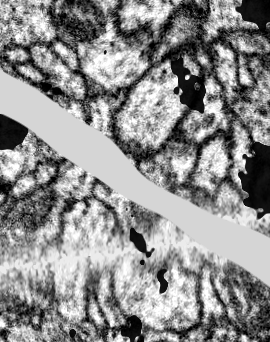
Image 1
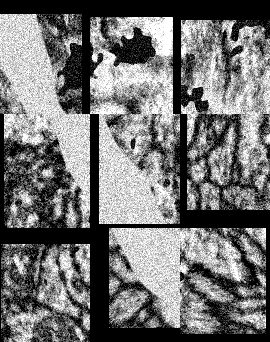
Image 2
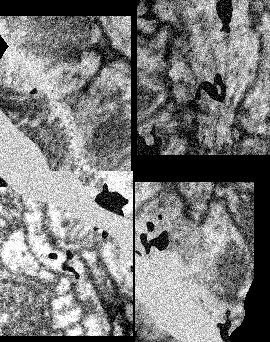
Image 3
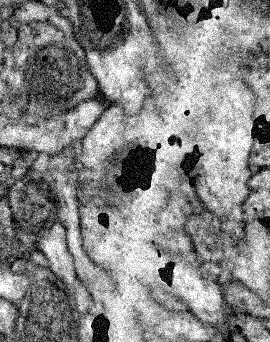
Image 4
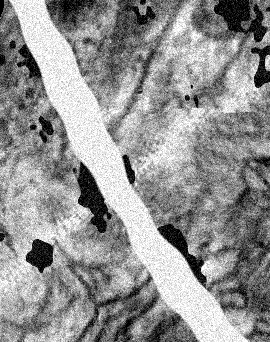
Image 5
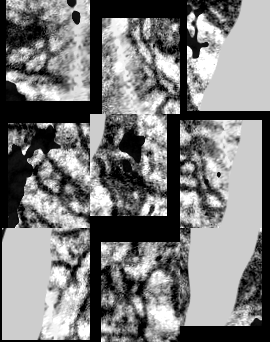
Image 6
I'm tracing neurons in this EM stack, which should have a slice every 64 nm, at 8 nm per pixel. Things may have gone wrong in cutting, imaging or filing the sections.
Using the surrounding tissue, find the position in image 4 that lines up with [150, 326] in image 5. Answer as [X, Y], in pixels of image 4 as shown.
[72, 296]

